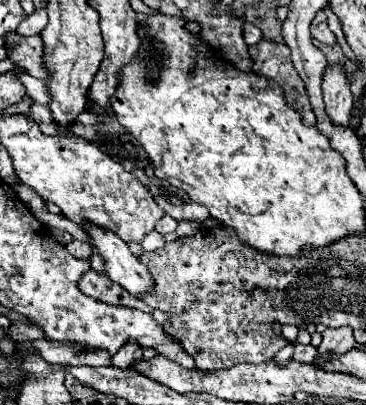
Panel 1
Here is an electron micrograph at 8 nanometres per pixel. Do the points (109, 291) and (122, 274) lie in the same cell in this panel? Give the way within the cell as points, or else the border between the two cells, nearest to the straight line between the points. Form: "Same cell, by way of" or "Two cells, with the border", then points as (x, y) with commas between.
Two cells, with the border (107, 275), (113, 282), (120, 284), (135, 298), (141, 299)

